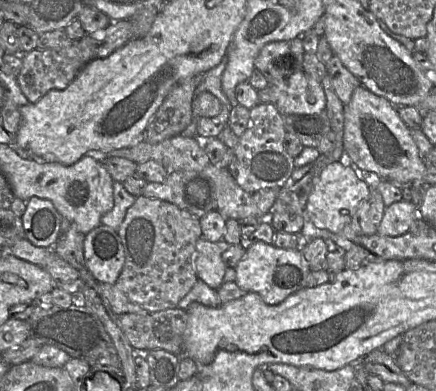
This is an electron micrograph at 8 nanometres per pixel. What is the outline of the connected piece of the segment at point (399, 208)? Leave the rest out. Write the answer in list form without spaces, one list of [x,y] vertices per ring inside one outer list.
[[[395,202],[385,208],[378,233],[384,236],[397,237],[407,233],[419,212],[411,202]]]

